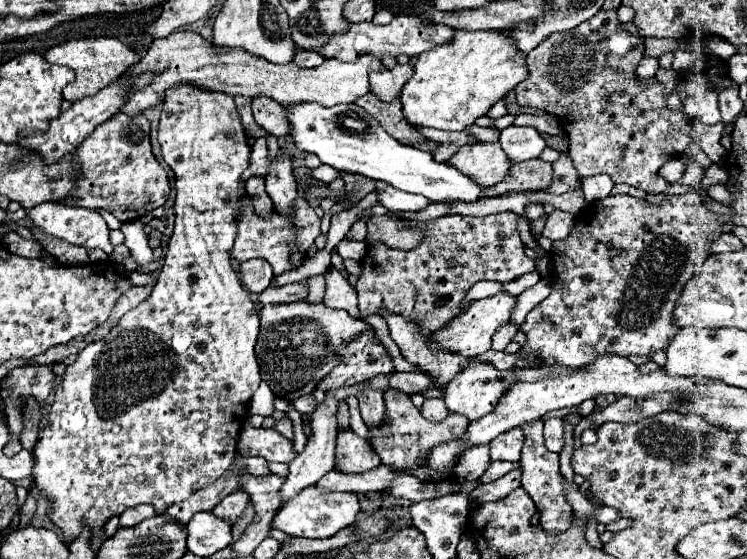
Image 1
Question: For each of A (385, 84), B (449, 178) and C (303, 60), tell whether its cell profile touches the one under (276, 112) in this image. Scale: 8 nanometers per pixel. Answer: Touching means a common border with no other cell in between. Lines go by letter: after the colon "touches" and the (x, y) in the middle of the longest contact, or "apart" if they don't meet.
A: apart
B: touches (288, 119)
C: apart

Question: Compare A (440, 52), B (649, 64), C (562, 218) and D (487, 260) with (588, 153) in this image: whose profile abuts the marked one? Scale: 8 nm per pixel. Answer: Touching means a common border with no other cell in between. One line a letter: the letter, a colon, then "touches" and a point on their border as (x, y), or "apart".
A: touches (528, 73)
B: touches (636, 73)
C: apart
D: apart

